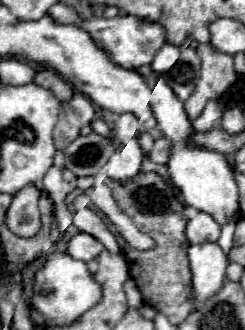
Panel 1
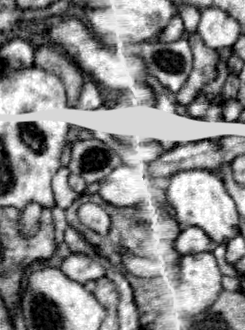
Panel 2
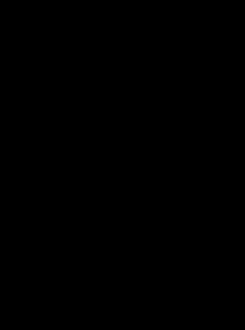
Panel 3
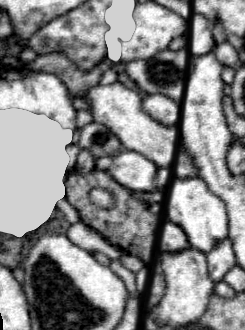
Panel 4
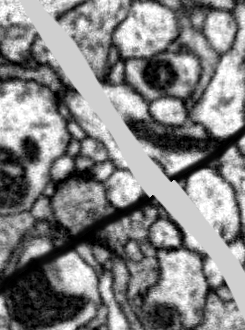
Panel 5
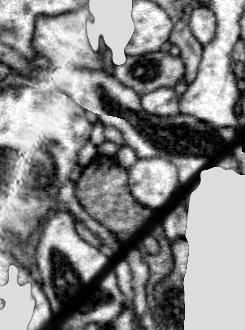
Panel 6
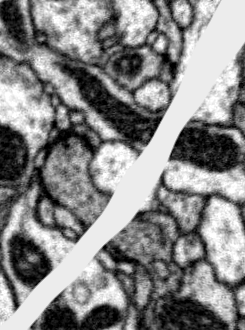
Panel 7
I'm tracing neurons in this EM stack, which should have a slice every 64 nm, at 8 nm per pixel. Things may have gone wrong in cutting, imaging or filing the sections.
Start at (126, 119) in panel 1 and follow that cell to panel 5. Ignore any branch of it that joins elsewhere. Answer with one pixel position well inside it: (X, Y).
(173, 112)

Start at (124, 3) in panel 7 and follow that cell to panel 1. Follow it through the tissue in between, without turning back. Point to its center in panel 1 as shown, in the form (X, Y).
(131, 42)

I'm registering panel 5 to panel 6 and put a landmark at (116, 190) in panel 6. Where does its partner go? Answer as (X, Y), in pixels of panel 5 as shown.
(91, 198)

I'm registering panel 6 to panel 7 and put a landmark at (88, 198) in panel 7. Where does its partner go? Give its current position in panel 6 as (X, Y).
(125, 214)

